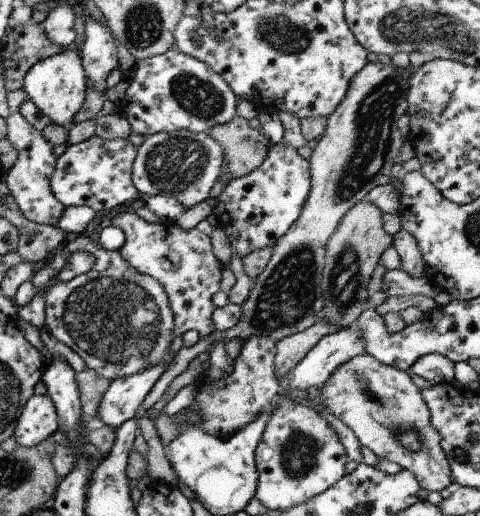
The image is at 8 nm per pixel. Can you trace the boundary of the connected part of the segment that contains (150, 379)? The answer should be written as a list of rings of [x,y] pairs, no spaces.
[[[163,361],[138,373],[113,379],[100,402],[98,418],[113,428],[118,428],[126,420],[134,418],[137,408],[167,368],[168,362]]]

